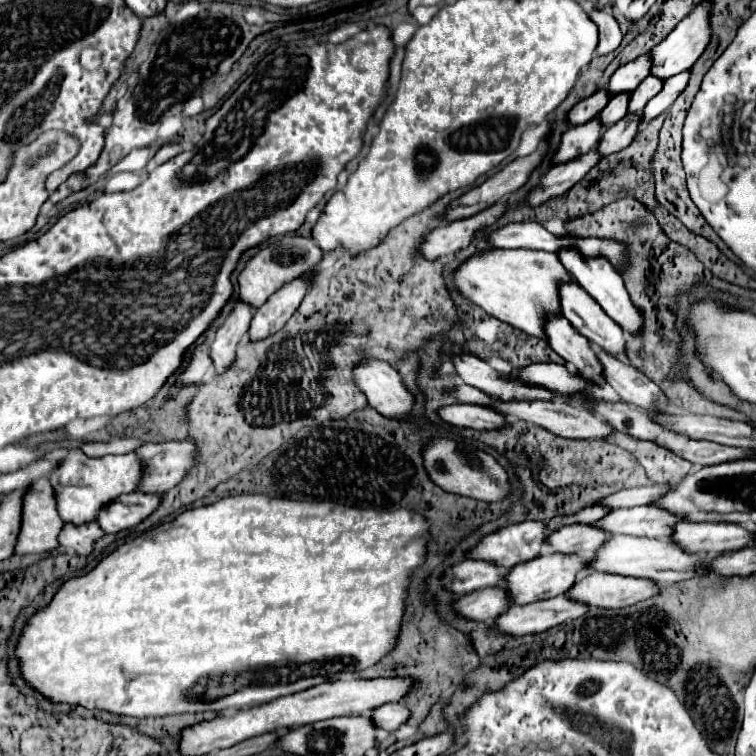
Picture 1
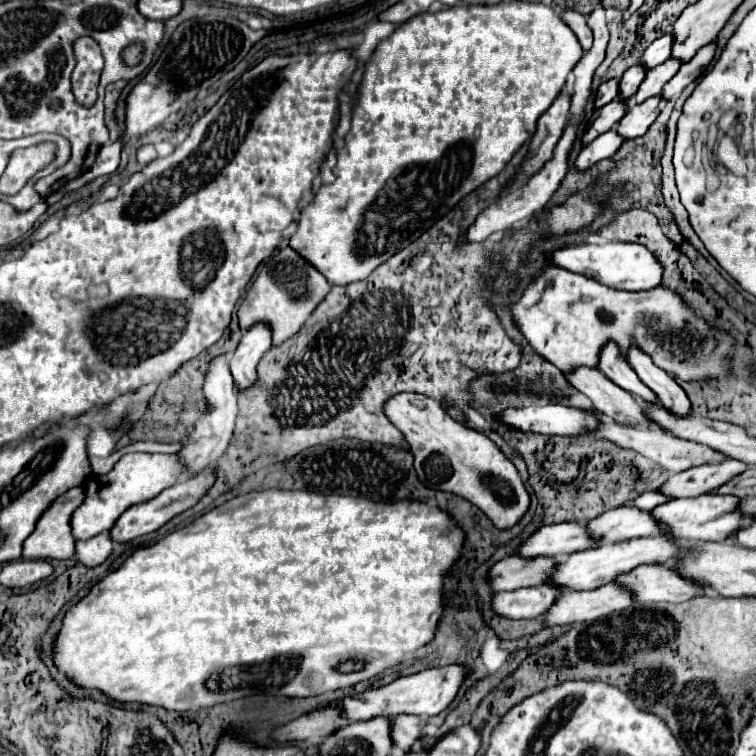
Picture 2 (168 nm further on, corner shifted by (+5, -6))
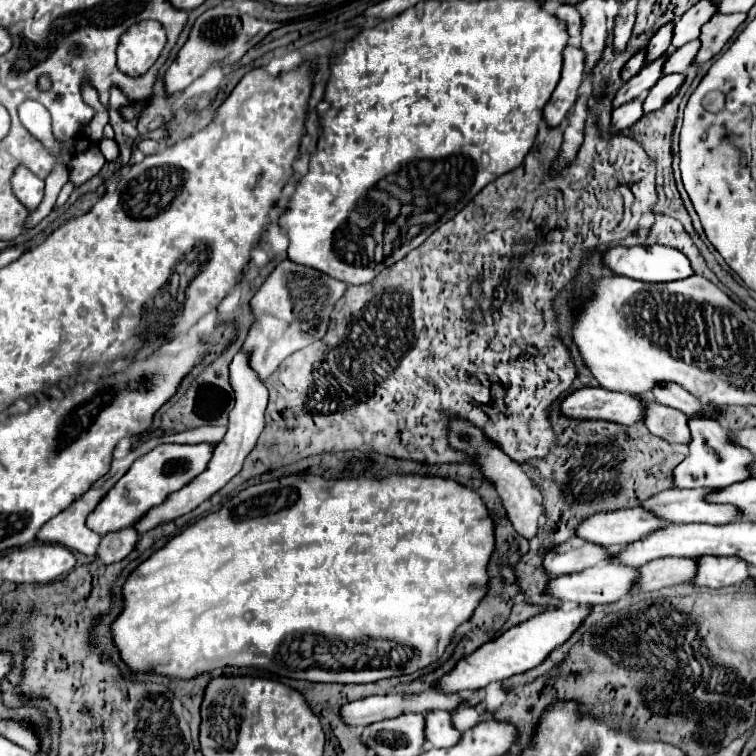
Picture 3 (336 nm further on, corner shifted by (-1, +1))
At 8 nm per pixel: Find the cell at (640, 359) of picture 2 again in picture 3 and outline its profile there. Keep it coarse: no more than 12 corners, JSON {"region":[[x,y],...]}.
{"region":[[706,415],[688,419],[690,455],[674,489],[724,487],[754,459]]}

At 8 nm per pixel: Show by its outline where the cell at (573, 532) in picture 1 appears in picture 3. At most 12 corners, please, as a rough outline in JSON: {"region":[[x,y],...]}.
{"region":[[668,489],[640,503],[664,523],[736,521],[714,489]]}

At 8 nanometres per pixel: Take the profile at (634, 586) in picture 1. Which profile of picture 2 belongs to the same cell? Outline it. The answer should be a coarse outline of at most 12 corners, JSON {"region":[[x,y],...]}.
{"region":[[638,566],[618,576],[638,604],[686,602],[702,586],[676,568]]}

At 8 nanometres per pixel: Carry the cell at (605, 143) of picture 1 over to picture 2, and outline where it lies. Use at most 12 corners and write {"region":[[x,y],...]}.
{"region":[[662,96],[632,106],[620,120],[626,140],[642,136],[658,118]]}

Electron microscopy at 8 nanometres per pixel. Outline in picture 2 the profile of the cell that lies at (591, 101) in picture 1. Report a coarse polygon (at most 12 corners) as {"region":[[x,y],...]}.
{"region":[[618,80],[600,84],[596,108],[602,108],[618,96]]}

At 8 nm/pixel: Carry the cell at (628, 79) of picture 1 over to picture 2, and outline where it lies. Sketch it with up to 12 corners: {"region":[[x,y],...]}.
{"region":[[670,32],[654,40],[640,60],[654,68],[670,58],[674,36]]}

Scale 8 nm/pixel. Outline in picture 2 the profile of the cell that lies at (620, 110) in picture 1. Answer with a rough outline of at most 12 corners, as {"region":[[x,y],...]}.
{"region":[[630,66],[620,80],[620,98],[632,98],[646,66]]}

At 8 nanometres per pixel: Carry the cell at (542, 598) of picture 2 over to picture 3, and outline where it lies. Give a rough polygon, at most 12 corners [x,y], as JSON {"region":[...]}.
{"region":[[600,563],[546,583],[570,605],[624,597],[638,569]]}

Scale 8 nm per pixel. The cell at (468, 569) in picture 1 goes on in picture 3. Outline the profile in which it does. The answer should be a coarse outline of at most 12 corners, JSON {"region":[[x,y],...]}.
{"region":[[572,537],[546,551],[542,569],[568,575],[608,559],[608,549]]}

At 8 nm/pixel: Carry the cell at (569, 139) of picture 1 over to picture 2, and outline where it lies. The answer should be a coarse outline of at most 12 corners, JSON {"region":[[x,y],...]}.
{"region":[[616,98],[598,108],[582,136],[594,140],[614,128],[626,114],[628,100]]}

